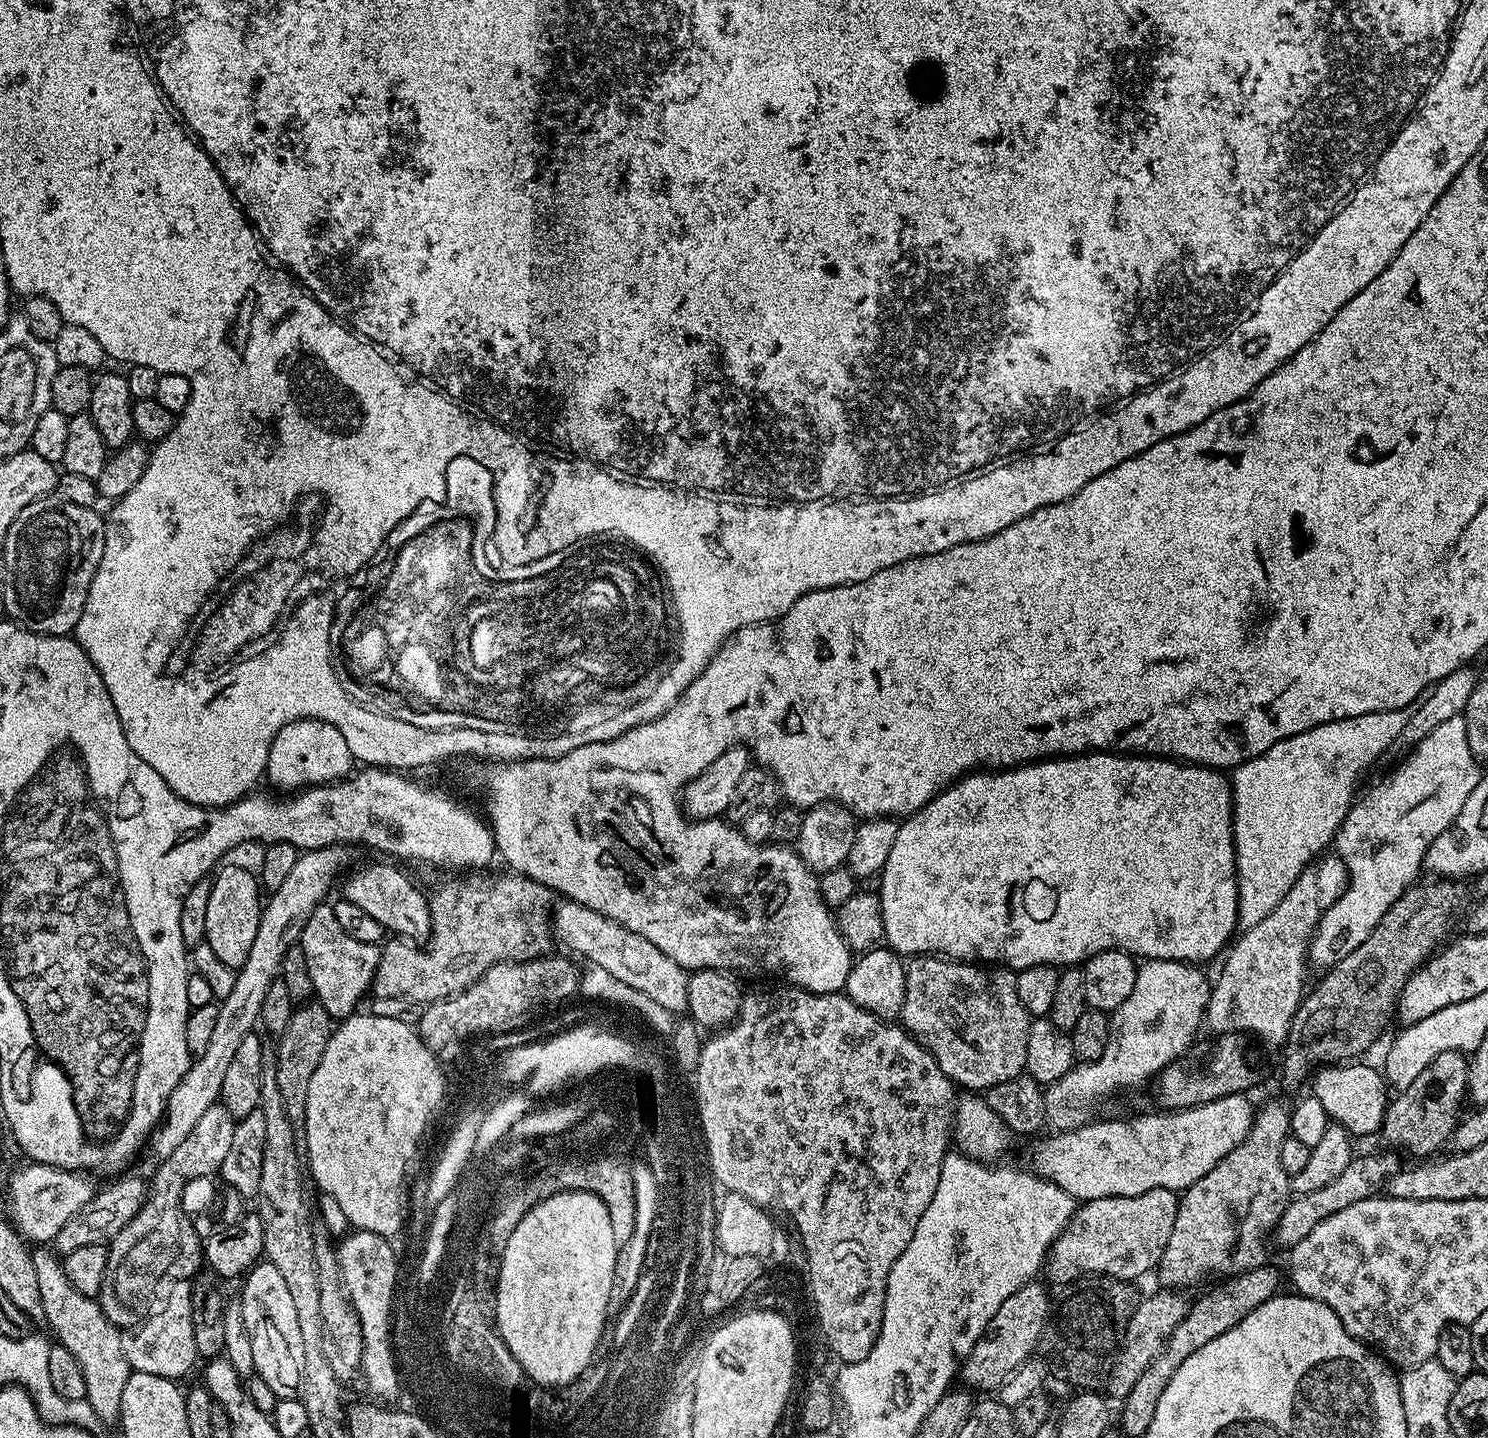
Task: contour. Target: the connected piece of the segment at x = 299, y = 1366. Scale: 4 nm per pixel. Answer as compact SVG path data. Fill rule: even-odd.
M267 1262L255 1264L253 1268L249 1268L246 1275L243 1277L244 1289L240 1292L238 1303L242 1310L242 1318L246 1326L246 1334L250 1347L254 1350L254 1366L256 1367L255 1375L262 1378L262 1382L266 1382L266 1386L270 1386L270 1390L274 1390L277 1400L298 1400L301 1399L300 1391L304 1385L304 1347L302 1346L302 1330L298 1330L298 1317L294 1315L294 1301L290 1298L290 1290L286 1287L286 1282L282 1278L282 1274L278 1274L277 1268Z

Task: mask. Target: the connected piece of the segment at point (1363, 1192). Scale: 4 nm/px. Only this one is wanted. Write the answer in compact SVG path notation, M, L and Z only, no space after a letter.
M1388 1152L1386 1154L1388 1155L1355 1155L1349 1166L1346 1166L1345 1170L1342 1170L1342 1173L1338 1174L1338 1177L1334 1178L1329 1185L1324 1186L1321 1190L1314 1190L1311 1194L1293 1197L1275 1226L1275 1243L1277 1240L1285 1248L1291 1248L1298 1242L1302 1242L1302 1238L1306 1238L1306 1235L1314 1230L1318 1222L1325 1221L1330 1215L1346 1209L1347 1206L1352 1206L1354 1202L1364 1201L1370 1196L1377 1195L1377 1192L1387 1183L1388 1178L1400 1171L1402 1167L1397 1153Z

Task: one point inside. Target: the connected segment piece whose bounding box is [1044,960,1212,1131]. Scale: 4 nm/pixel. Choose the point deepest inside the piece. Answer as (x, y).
(1156, 1024)

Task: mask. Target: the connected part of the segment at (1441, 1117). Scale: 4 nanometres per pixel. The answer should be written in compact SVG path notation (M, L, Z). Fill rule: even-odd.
M1463 1051L1448 1052L1434 1058L1426 1070L1396 1096L1397 1100L1395 1097L1389 1103L1382 1125L1382 1137L1389 1144L1388 1148L1416 1156L1412 1158L1428 1158L1439 1153L1461 1119L1460 1103L1465 1103L1468 1090L1467 1072Z

